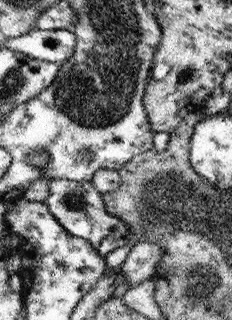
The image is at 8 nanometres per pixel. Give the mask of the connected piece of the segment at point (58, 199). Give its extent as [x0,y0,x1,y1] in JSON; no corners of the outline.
[45,179,130,257]

